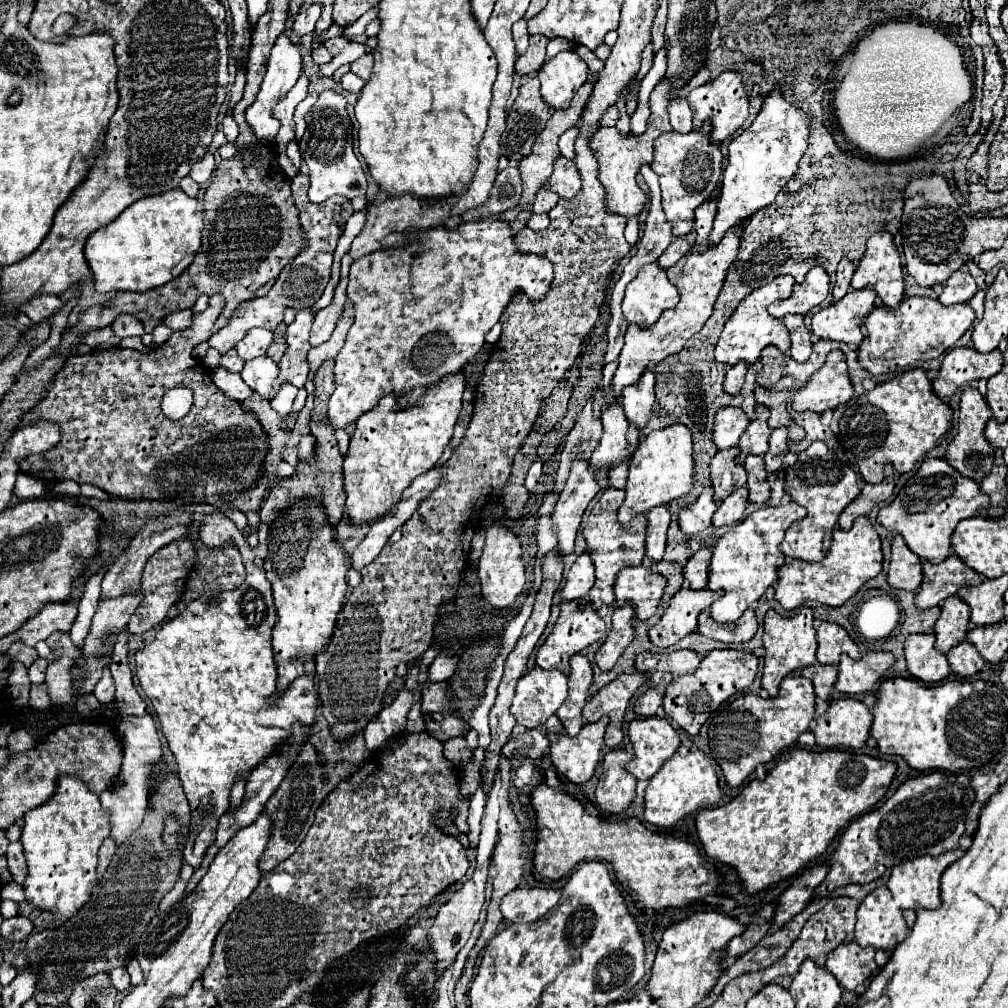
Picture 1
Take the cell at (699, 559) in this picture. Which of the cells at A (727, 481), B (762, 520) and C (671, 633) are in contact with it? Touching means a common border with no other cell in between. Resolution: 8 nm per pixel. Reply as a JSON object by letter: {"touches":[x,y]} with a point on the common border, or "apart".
{"A":"apart","B":{"touches":[709,566]},"C":{"touches":[695,589]}}

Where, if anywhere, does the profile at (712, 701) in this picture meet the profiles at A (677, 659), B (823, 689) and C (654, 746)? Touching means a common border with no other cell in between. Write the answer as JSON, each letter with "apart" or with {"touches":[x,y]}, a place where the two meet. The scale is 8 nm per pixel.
{"A":{"touches":[689,673]},"B":"apart","C":{"touches":[673,724]}}

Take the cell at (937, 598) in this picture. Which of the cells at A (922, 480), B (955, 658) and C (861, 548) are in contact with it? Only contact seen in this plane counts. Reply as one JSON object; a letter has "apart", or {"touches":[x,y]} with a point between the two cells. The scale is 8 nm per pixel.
{"A":{"touches":[939,562]},"B":"apart","C":"apart"}

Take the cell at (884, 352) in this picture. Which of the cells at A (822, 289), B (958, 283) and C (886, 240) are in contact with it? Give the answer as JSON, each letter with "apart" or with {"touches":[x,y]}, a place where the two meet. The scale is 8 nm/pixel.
{"A":"apart","B":{"touches":[951,305]},"C":{"touches":[895,308]}}

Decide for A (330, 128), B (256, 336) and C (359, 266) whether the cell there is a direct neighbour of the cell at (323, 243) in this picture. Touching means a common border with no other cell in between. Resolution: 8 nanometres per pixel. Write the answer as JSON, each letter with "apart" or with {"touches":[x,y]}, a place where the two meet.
{"A":{"touches":[326,199]},"B":{"touches":[253,328]},"C":"apart"}

